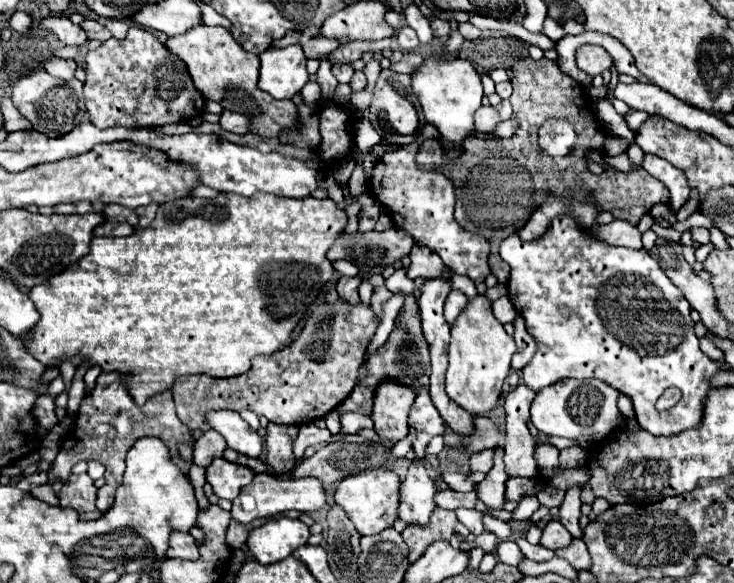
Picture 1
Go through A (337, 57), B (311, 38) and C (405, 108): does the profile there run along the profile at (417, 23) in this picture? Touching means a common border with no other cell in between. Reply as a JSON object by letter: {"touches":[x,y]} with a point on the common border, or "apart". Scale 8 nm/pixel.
{"A":"apart","B":"apart","C":"apart"}

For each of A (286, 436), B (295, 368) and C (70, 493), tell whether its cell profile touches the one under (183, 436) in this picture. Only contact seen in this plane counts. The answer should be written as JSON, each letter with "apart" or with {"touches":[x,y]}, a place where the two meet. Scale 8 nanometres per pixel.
{"A":"apart","B":{"touches":[177,413]},"C":{"touches":[96,502]}}

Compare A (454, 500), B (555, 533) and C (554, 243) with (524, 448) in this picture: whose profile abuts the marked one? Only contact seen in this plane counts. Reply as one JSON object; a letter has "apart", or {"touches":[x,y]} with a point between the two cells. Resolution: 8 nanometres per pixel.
{"A":"apart","B":"apart","C":{"touches":[529,387]}}

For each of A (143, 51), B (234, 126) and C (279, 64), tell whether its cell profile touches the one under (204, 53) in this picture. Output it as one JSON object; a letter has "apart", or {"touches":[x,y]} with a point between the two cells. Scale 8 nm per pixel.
{"A":{"touches":[187,69]},"B":{"touches":[240,113]},"C":{"touches":[264,90]}}

